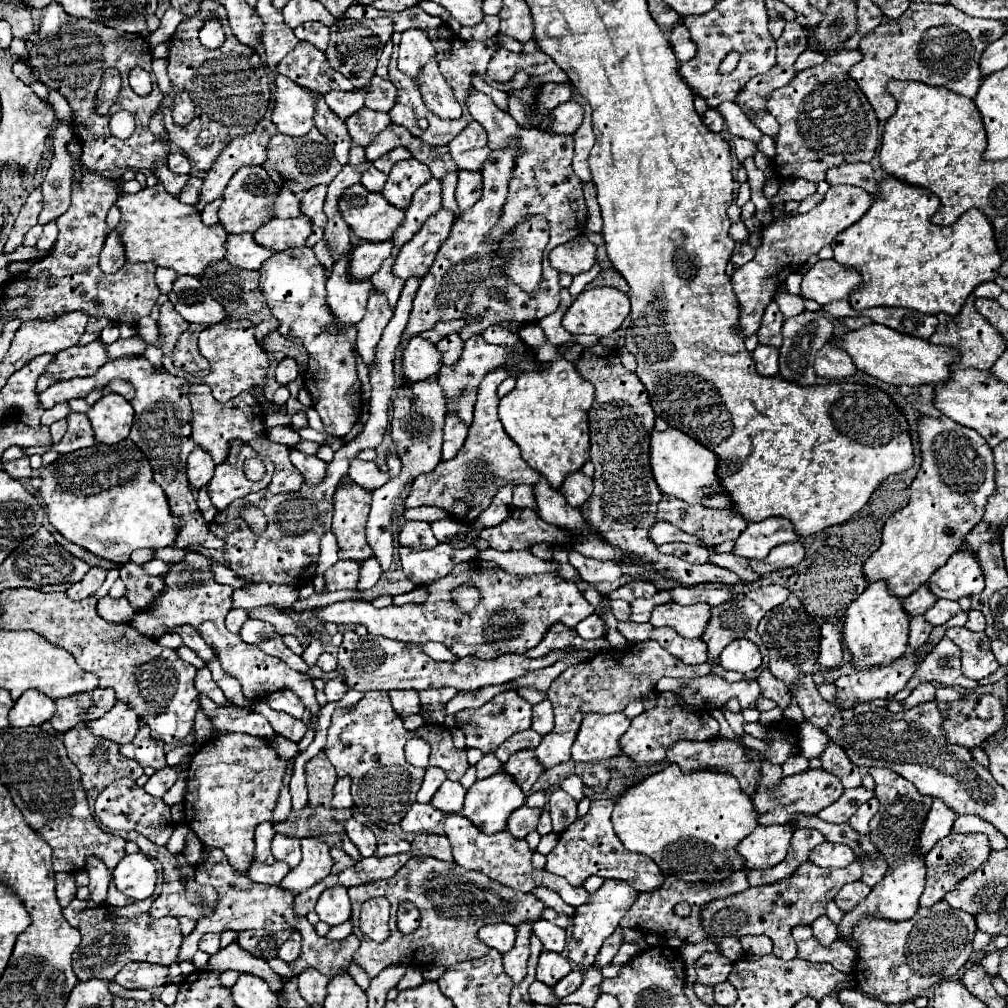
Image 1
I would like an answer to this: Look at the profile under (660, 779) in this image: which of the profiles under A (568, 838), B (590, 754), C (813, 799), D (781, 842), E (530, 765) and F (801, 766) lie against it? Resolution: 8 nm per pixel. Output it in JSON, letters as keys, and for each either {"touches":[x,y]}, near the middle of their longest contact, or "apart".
{"A":{"touches":[631,850]},"B":"apart","C":{"touches":[754,810]},"D":{"touches":[740,854]},"E":"apart","F":"apart"}

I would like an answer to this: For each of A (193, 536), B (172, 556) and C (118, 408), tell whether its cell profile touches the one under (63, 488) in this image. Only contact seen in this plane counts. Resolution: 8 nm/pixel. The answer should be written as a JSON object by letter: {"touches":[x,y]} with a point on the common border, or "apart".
{"A":{"touches":[159,486]},"B":{"touches":[164,546]},"C":{"touches":[111,444]}}

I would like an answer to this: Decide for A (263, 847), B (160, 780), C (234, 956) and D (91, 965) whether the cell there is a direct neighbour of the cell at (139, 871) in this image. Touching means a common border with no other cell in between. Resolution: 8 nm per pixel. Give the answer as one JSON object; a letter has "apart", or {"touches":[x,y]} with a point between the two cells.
{"A":"apart","B":"apart","C":"apart","D":{"touches":[143,899]}}

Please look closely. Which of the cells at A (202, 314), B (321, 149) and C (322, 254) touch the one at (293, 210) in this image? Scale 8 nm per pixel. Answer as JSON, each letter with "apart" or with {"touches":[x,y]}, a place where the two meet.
{"A":"apart","B":{"touches":[289,190]},"C":"apart"}

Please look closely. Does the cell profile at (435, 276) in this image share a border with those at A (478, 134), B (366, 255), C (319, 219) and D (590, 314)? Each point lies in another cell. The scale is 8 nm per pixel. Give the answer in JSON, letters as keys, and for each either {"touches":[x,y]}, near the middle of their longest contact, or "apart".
{"A":{"touches":[485,160]},"B":"apart","C":"apart","D":"apart"}

